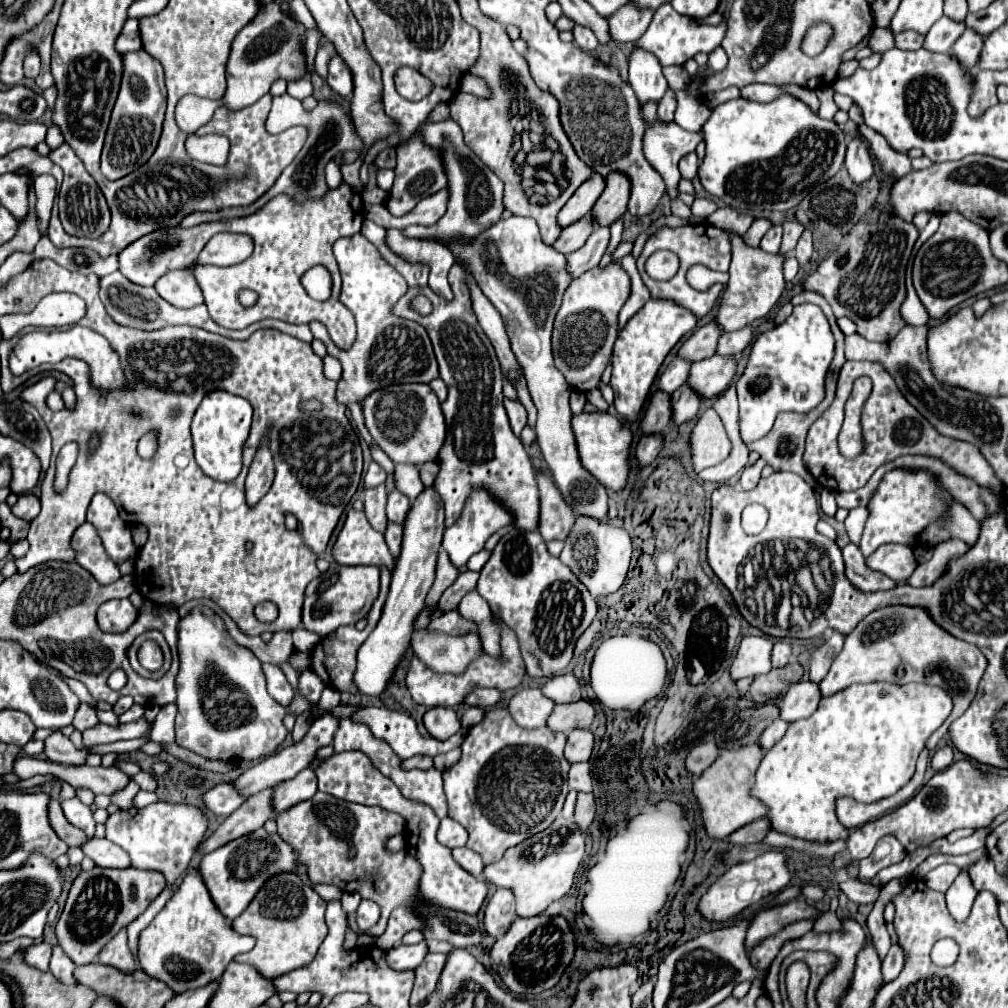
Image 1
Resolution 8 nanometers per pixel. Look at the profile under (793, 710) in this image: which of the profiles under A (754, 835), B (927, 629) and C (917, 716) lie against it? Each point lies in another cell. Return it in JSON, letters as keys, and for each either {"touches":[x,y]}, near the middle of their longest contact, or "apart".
{"A":"apart","B":{"touches":[819,690]},"C":{"touches":[809,715]}}

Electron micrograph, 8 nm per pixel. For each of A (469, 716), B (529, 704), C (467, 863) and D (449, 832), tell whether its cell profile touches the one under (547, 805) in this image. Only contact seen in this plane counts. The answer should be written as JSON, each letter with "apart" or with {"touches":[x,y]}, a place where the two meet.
{"A":{"touches":[478,722]},"B":{"touches":[518,724]},"C":{"touches":[476,852]},"D":{"touches":[463,827]}}

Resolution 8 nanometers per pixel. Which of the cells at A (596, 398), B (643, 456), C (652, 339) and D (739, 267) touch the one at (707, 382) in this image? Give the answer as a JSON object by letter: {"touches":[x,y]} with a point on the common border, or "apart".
{"A":"apart","B":"apart","C":"apart","D":"apart"}

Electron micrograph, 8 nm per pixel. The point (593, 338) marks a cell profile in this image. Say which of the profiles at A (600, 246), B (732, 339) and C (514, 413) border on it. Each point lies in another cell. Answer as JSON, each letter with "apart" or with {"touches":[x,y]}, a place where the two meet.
{"A":{"touches":[584,272]},"B":"apart","C":"apart"}

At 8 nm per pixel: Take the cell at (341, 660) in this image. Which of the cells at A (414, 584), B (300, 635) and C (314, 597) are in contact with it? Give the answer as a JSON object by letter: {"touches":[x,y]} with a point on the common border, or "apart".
{"A":{"touches":[357,653]},"B":{"touches":[315,644]},"C":{"touches":[337,628]}}

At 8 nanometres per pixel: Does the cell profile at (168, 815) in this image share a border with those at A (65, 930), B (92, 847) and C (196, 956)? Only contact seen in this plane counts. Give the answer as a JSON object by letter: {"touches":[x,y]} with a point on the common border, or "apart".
{"A":{"touches":[156,896]},"B":{"touches":[121,848]},"C":{"touches":[152,920]}}

